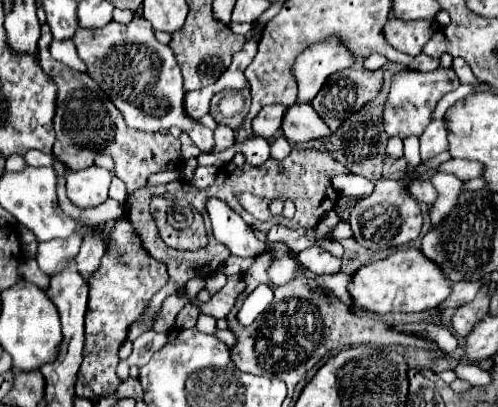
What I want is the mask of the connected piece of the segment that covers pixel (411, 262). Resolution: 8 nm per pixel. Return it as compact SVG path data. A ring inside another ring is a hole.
M410 246L356 270L356 274L352 276L350 294L358 306L368 308L372 312L420 312L426 308L440 306L452 294L452 282L436 262L422 254L420 248Z

